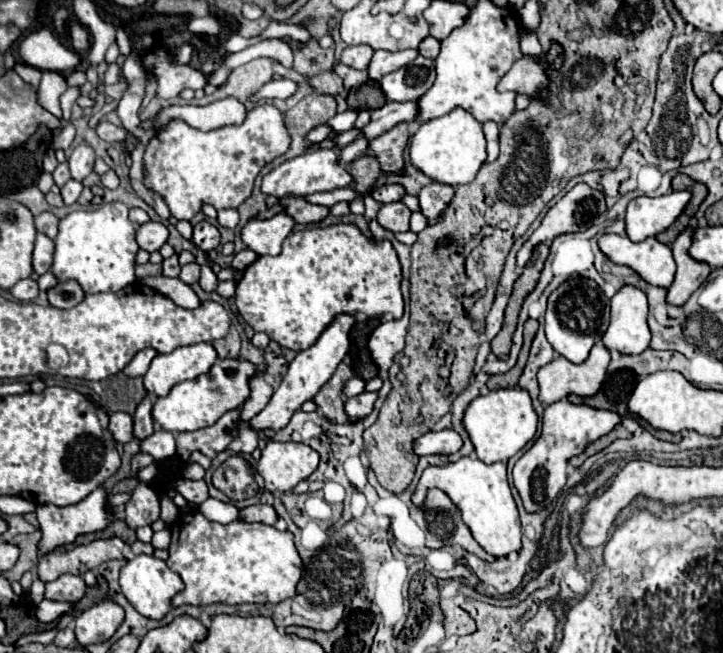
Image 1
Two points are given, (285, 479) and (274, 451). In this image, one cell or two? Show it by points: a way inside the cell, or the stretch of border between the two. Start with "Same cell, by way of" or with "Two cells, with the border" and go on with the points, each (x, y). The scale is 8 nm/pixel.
Same cell, by way of (281, 465)

